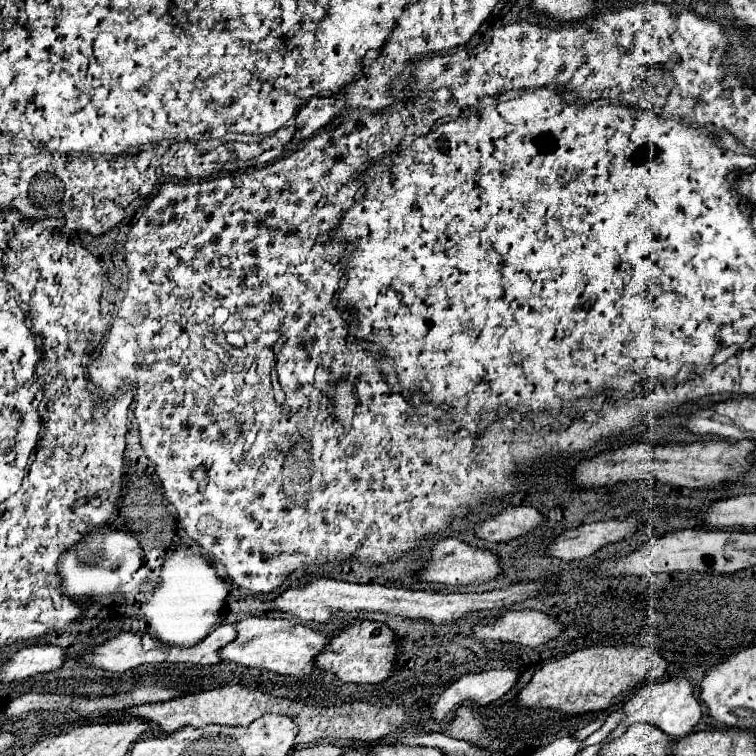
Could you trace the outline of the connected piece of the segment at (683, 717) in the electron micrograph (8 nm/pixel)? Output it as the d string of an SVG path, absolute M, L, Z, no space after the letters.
M672 678L668 682L658 682L658 684L648 684L644 688L640 688L624 706L622 706L624 718L618 726L630 726L634 722L646 722L646 724L654 724L658 730L666 732L668 736L674 738L682 738L686 734L690 734L694 730L694 726L698 724L702 710L700 704L692 692L692 684L686 678Z

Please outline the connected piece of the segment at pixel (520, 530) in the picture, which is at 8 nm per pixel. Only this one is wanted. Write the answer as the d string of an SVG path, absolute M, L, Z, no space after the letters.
M530 506L506 508L504 512L488 518L476 526L476 534L490 542L508 542L536 530L544 522L544 516Z

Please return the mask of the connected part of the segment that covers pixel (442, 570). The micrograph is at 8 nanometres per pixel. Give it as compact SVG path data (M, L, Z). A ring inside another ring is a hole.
M446 538L438 540L438 544L432 550L432 560L430 566L420 572L420 576L428 582L440 582L440 584L456 584L456 586L466 586L466 584L484 584L490 582L498 576L502 576L502 564L500 558L484 548L472 548L464 544L458 538Z

